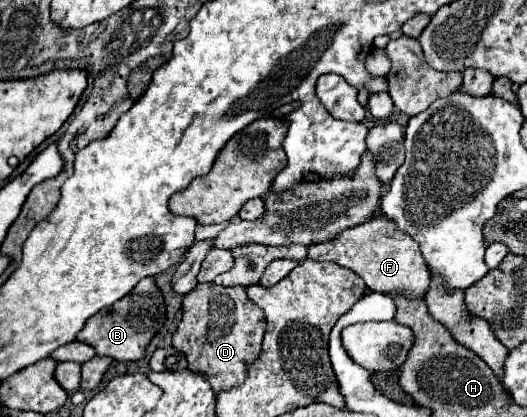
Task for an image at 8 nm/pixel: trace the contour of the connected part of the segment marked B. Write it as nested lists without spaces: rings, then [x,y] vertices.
[[[144,278],[128,296],[116,302],[116,306],[110,306],[108,310],[100,310],[100,314],[94,314],[92,318],[88,318],[88,326],[80,330],[76,340],[90,344],[98,356],[108,356],[118,362],[140,360],[144,356],[146,346],[154,338],[154,334],[162,328],[164,320],[166,320],[164,298],[154,278]]]

